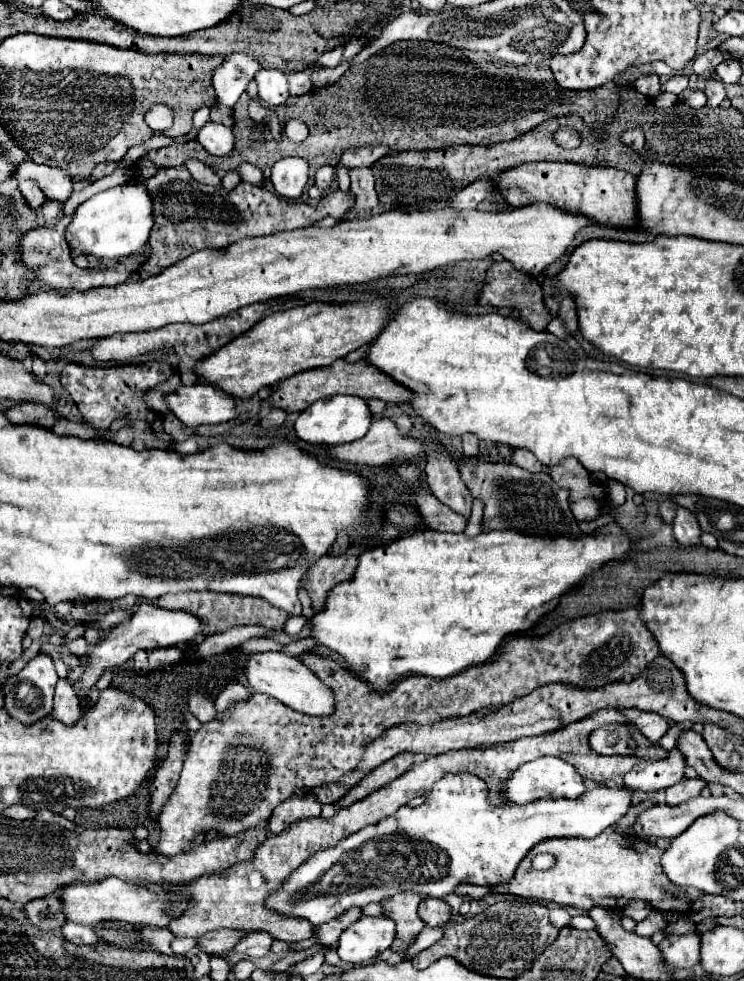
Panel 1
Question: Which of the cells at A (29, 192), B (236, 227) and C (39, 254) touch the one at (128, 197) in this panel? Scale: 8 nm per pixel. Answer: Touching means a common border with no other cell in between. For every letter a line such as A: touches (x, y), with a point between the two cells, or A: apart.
A: apart
B: touches (153, 210)
C: touches (65, 234)

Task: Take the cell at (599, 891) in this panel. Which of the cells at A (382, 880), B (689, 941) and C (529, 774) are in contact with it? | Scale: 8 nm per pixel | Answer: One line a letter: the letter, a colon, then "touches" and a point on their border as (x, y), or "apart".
A: touches (547, 839)
B: apart
C: apart

